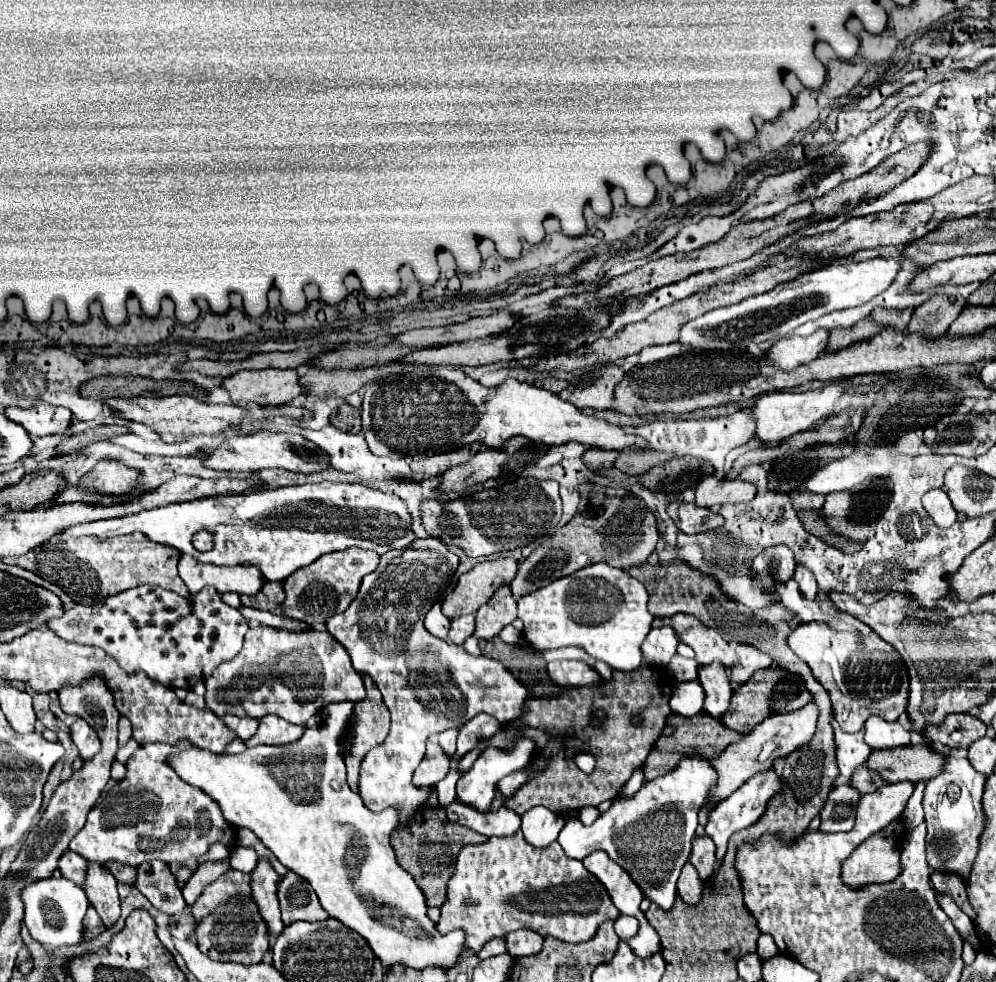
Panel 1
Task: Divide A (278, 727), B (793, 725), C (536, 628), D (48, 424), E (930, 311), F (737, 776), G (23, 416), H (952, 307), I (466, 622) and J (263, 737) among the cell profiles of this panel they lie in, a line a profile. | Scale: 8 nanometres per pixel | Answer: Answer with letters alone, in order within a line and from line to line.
A J
B F
C
D G
E H
I

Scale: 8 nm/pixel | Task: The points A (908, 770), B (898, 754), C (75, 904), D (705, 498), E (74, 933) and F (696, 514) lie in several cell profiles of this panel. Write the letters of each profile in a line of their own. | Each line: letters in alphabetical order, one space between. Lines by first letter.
A B
C E
D
F

